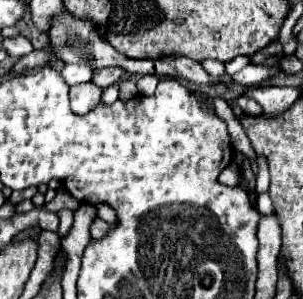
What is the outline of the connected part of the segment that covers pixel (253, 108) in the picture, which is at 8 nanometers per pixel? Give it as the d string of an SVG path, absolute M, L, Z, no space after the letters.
M239 96L239 98L237 98L237 104L241 106L241 110L243 110L245 114L263 114L263 108L261 108L253 98Z

